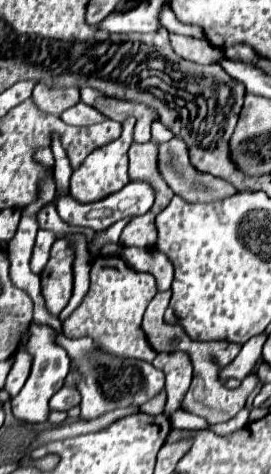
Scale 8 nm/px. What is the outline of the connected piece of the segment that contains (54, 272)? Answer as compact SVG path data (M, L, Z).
M67 238L55 240L51 258L41 272L43 298L47 302L47 310L55 316L65 308L73 290L73 260L75 248L71 248L71 242Z

